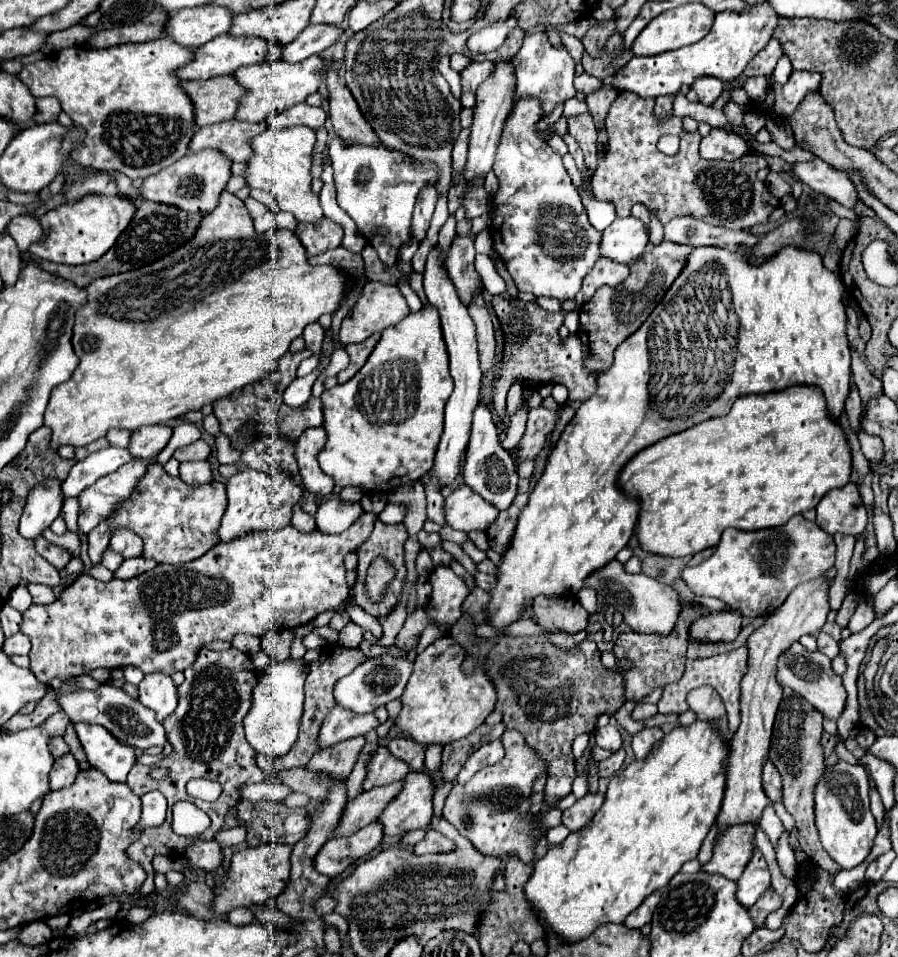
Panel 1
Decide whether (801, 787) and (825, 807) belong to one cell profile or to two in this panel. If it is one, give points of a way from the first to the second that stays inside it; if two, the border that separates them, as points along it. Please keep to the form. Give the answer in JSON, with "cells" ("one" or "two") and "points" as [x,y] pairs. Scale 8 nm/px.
{"cells":"two","points":[[825,766],[824,773],[813,791],[815,825],[824,850],[841,869]]}

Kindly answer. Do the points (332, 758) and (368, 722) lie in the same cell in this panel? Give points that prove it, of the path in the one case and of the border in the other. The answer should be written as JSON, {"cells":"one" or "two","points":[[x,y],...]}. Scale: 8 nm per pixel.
{"cells":"two","points":[[319,749],[325,750],[335,746],[338,742],[343,742],[356,736],[365,736]]}

